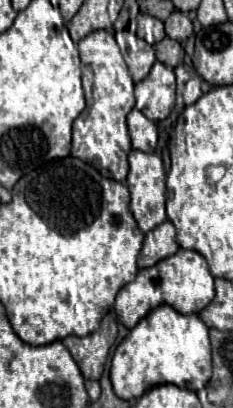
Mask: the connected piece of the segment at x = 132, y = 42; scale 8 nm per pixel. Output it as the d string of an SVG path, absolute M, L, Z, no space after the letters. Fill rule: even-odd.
M130 37L126 41L126 45L128 45L126 63L128 63L128 69L130 69L132 77L134 77L134 81L138 83L148 75L150 67L154 65L154 61L156 61L155 50L152 45L148 45L140 37Z

